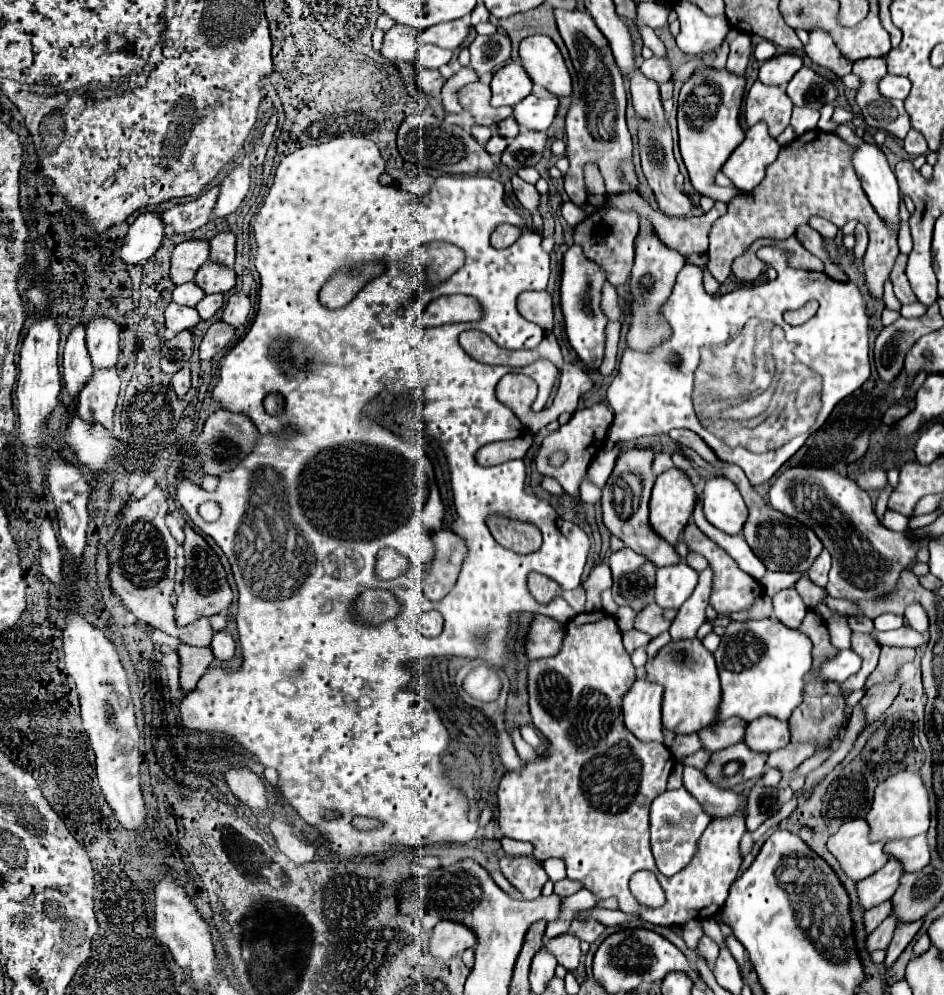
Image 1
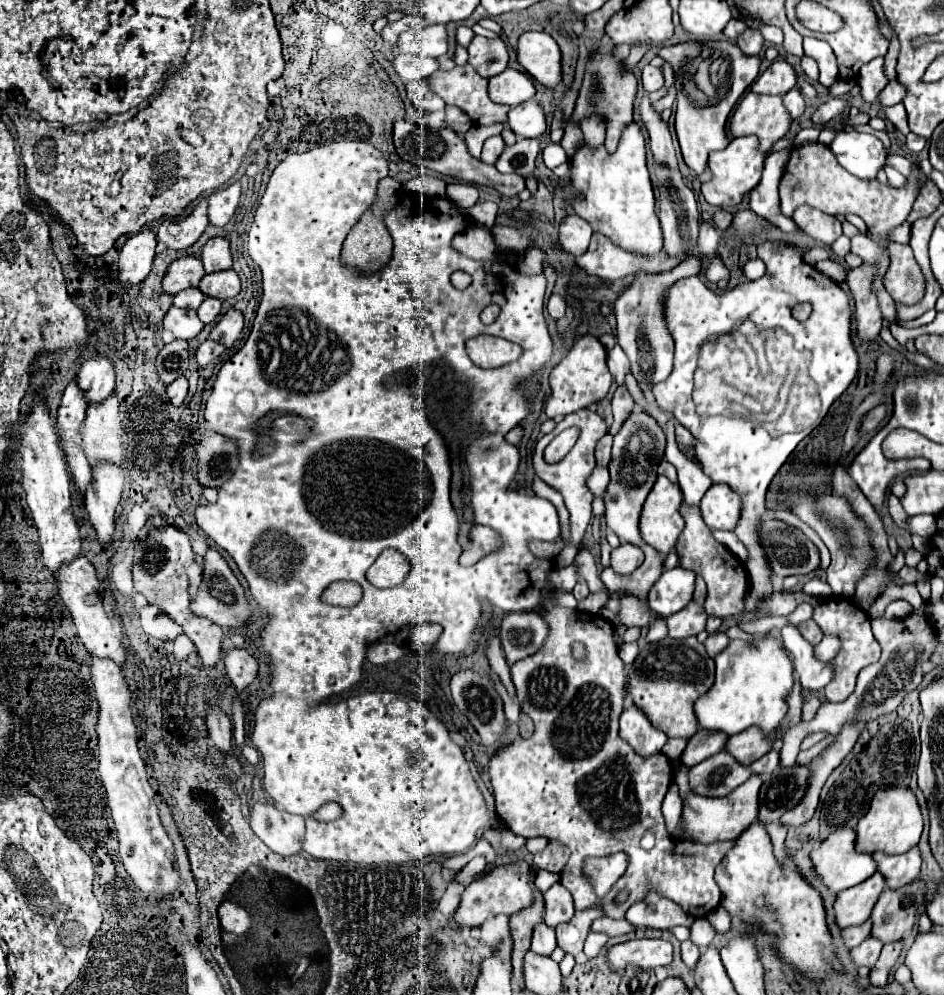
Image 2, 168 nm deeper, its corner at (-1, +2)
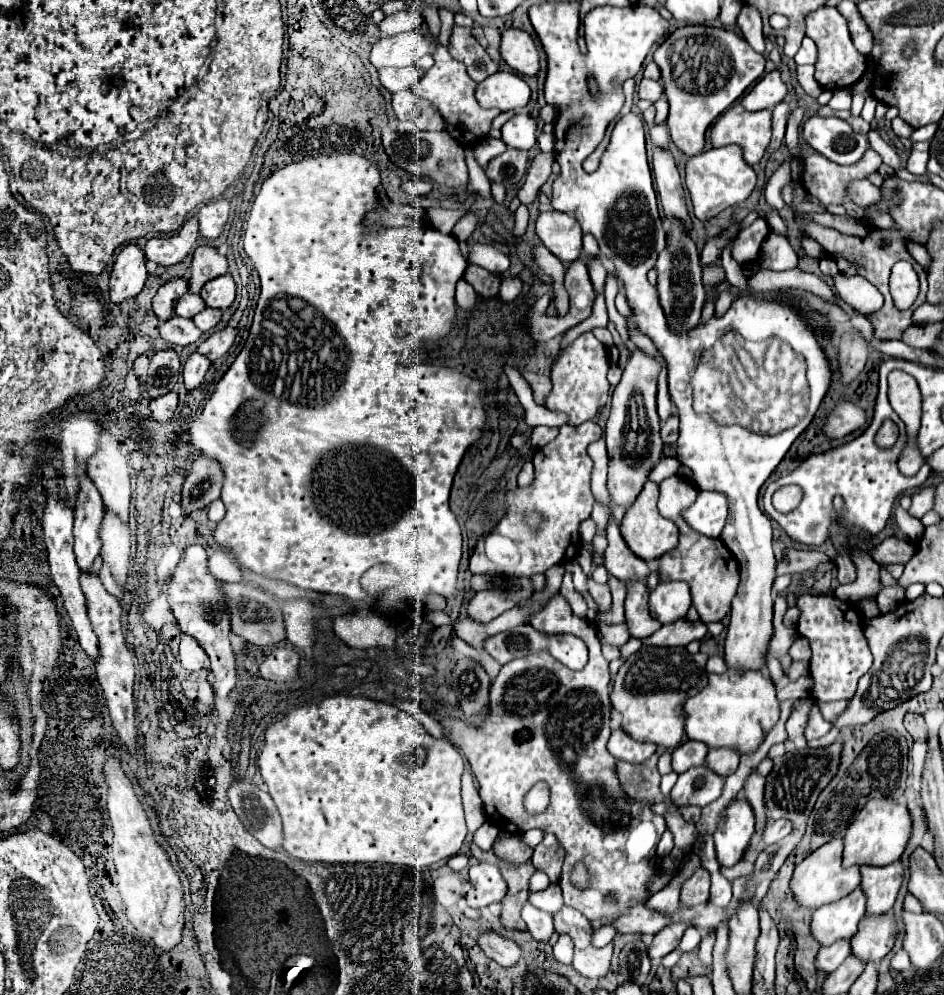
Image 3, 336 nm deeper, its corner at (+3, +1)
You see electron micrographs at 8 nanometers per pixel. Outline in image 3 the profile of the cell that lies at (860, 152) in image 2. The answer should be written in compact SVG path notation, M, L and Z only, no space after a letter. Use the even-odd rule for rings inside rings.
M811 116L803 124L803 140L825 158L837 164L855 164L869 148L867 136L857 134L849 122L839 118Z

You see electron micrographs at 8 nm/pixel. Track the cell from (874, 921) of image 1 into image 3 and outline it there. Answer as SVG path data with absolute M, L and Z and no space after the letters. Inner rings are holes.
M841 940L841 942L835 942L833 946L827 946L827 948L821 948L817 952L817 970L821 972L833 972L835 968L839 968L843 964L843 960L851 954L851 946L849 946L849 940Z

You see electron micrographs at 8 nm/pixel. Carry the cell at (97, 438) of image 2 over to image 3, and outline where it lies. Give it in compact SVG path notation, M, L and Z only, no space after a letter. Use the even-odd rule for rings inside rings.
M101 432L99 448L89 460L89 478L103 498L103 508L117 514L125 524L129 522L129 470L127 458L119 450L119 442L109 434Z

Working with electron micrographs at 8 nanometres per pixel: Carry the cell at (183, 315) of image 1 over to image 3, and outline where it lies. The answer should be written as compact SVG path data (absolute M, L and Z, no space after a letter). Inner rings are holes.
M173 316L171 320L159 324L159 332L161 332L161 338L165 342L175 344L175 346L195 344L201 338L201 334L203 334L193 324L193 320L185 320L185 318L179 318L179 316Z

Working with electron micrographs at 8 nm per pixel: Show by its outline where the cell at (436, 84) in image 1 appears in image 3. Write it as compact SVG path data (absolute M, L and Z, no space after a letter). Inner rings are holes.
M411 90L393 94L391 106L397 120L413 120L417 130L443 130L445 126L437 110L427 100L417 98Z

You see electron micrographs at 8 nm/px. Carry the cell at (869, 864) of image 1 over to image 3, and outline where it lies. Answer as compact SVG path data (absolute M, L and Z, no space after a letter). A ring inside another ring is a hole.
M835 838L827 844L823 844L821 848L817 848L815 852L811 852L801 864L797 864L793 878L791 878L791 892L793 898L799 906L809 908L809 910L817 910L823 904L831 904L837 902L845 896L849 896L861 882L861 874L857 866L851 868L843 868L841 866L841 852L843 852L843 840Z

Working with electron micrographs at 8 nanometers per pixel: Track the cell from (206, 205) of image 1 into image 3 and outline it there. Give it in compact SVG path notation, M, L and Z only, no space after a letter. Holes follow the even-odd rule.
M189 218L175 236L157 236L147 240L143 254L157 266L173 266L181 262L197 246L197 240L199 224L195 218Z

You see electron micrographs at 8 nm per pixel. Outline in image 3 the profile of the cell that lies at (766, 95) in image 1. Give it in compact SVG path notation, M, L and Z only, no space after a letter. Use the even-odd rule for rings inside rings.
M733 104L717 118L709 140L713 148L737 144L743 148L745 162L755 166L763 158L771 140L771 110L747 112L741 104Z

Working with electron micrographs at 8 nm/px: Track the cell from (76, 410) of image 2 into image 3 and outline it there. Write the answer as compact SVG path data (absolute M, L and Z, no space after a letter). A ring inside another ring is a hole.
M81 476L79 502L75 510L75 556L81 570L91 570L95 558L101 552L101 520L103 520L103 502L89 480L89 476Z

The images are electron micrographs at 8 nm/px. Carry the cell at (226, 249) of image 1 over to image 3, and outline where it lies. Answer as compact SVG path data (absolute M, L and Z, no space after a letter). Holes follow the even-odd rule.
M197 246L193 252L191 262L191 278L189 278L189 292L199 294L205 282L223 276L227 272L227 258L221 256L211 246Z

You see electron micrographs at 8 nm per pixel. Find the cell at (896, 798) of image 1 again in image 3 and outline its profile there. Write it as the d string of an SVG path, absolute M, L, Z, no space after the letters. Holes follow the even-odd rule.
M887 798L881 800L869 800L859 816L851 822L847 828L847 834L843 838L845 850L843 850L843 866L887 866L901 858L907 840L911 834L911 816L907 806L895 804Z

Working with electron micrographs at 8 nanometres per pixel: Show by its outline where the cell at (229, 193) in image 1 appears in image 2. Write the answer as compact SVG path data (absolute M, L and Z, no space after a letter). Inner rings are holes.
M235 181L209 195L209 223L223 227L237 209L241 195L241 185Z

